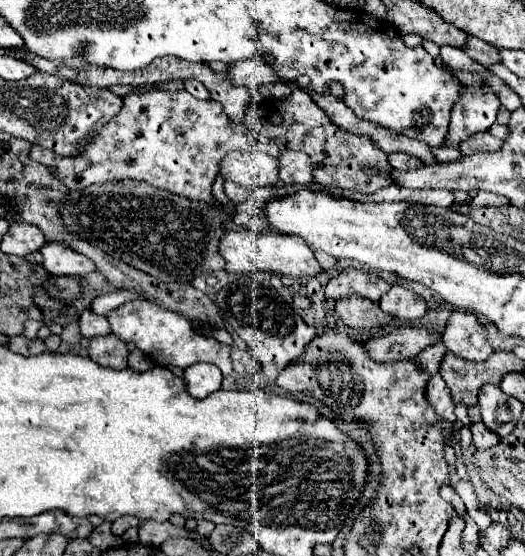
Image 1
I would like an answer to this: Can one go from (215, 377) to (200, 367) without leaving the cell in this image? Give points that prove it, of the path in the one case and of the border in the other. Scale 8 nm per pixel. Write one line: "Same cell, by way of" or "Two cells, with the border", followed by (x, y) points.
Same cell, by way of (208, 374)

